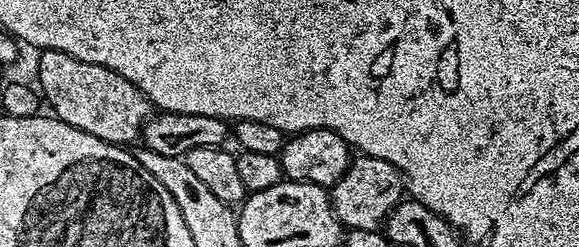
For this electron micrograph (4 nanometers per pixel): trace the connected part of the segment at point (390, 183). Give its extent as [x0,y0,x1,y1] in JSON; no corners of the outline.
[330,155,406,230]

